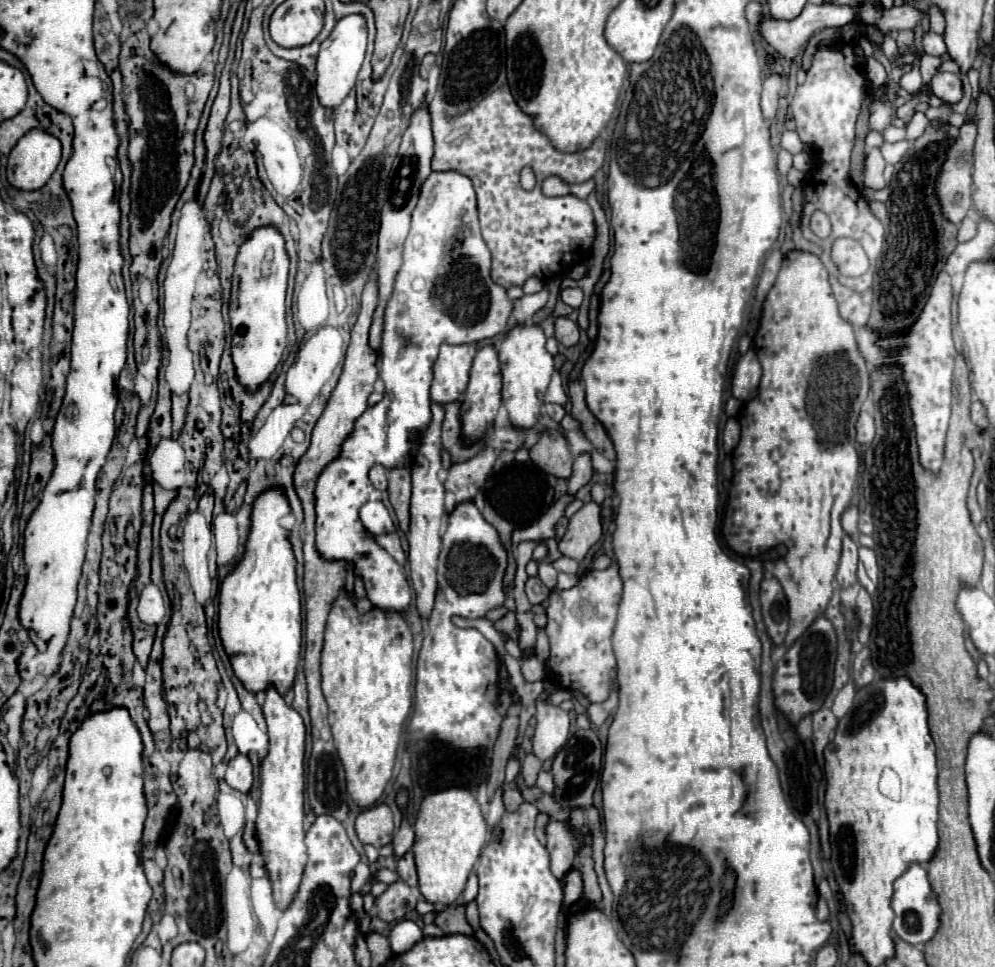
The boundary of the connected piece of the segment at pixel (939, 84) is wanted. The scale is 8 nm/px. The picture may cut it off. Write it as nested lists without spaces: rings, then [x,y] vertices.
[[[937,72],[931,80],[931,92],[941,98],[943,102],[959,102],[963,96],[963,84],[957,74],[951,72]]]

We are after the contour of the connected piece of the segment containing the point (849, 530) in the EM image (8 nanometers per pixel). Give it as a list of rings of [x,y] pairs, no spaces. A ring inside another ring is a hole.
[[[851,504],[843,514],[841,514],[841,526],[845,530],[847,536],[851,536],[853,540],[859,538],[859,530],[857,530],[857,520],[859,520],[859,510],[855,504]]]

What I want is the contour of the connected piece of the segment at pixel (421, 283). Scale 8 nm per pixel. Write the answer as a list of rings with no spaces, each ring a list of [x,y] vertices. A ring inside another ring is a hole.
[[[431,172],[431,176],[423,182],[421,186],[421,198],[419,198],[419,204],[413,212],[413,222],[411,222],[411,232],[405,240],[405,250],[403,250],[403,266],[397,274],[397,280],[395,280],[395,290],[393,290],[393,296],[387,304],[387,310],[385,310],[385,330],[383,330],[383,344],[381,344],[381,360],[379,360],[379,376],[383,378],[385,382],[385,396],[379,404],[375,404],[373,408],[367,408],[357,420],[355,420],[355,426],[353,426],[353,432],[345,438],[345,444],[341,446],[341,456],[337,456],[337,460],[333,460],[333,464],[327,464],[321,472],[321,476],[317,478],[317,486],[315,486],[315,532],[317,532],[317,552],[321,552],[321,558],[323,560],[345,560],[347,564],[353,566],[353,572],[355,576],[361,576],[363,578],[363,584],[365,584],[365,590],[367,590],[367,598],[371,600],[371,604],[377,604],[377,608],[389,608],[389,612],[407,612],[409,604],[411,604],[411,588],[409,588],[409,582],[405,578],[405,572],[403,568],[397,564],[397,560],[387,552],[383,550],[375,538],[365,530],[365,526],[361,524],[359,520],[359,508],[363,506],[368,500],[370,493],[373,491],[373,485],[369,480],[369,468],[373,464],[383,464],[385,468],[401,468],[401,466],[407,466],[409,462],[409,456],[415,454],[417,450],[417,438],[415,434],[417,432],[423,432],[427,428],[427,424],[431,422],[431,398],[429,398],[429,386],[431,386],[431,380],[433,380],[433,372],[431,372],[431,366],[439,354],[439,346],[443,342],[447,344],[469,344],[469,342],[479,342],[479,340],[485,340],[485,338],[491,338],[495,334],[501,334],[505,332],[507,328],[507,320],[509,320],[509,314],[513,310],[513,302],[507,298],[505,294],[505,288],[503,286],[497,286],[493,280],[491,280],[491,254],[481,238],[481,232],[479,232],[479,218],[477,218],[477,198],[475,198],[475,190],[473,190],[473,184],[467,176],[461,176],[459,172]]]

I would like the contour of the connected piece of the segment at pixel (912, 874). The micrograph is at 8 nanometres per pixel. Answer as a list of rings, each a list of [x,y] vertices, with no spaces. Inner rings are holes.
[[[919,864],[909,866],[909,870],[895,880],[895,894],[893,894],[893,910],[895,910],[895,920],[893,920],[893,930],[895,934],[913,944],[913,946],[923,946],[929,942],[941,922],[941,906],[937,904],[937,896],[929,884],[927,870]]]

